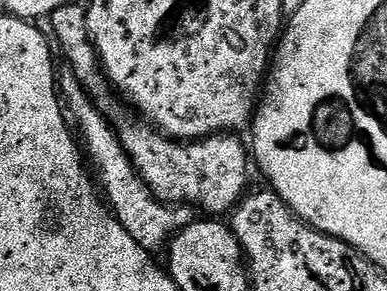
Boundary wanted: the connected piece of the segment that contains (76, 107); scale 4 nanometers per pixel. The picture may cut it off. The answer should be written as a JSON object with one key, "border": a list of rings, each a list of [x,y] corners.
{"border":[[[68,65],[63,66],[60,71],[60,95],[68,108],[69,114],[73,118],[74,115],[78,118],[79,128],[77,127],[77,130],[80,135],[80,130],[82,130],[82,135],[86,138],[84,151],[89,162],[91,164],[94,162],[98,167],[110,167],[106,171],[104,199],[111,212],[120,221],[120,225],[124,225],[124,229],[128,229],[132,241],[136,241],[144,250],[151,253],[158,253],[161,247],[163,250],[178,232],[184,230],[190,223],[195,222],[195,208],[162,203],[156,198],[150,186],[138,176],[138,170],[130,166],[130,158],[118,139],[118,131],[114,129],[110,131],[109,121],[102,116],[105,114],[80,85],[76,73],[72,73],[72,69]]]}

